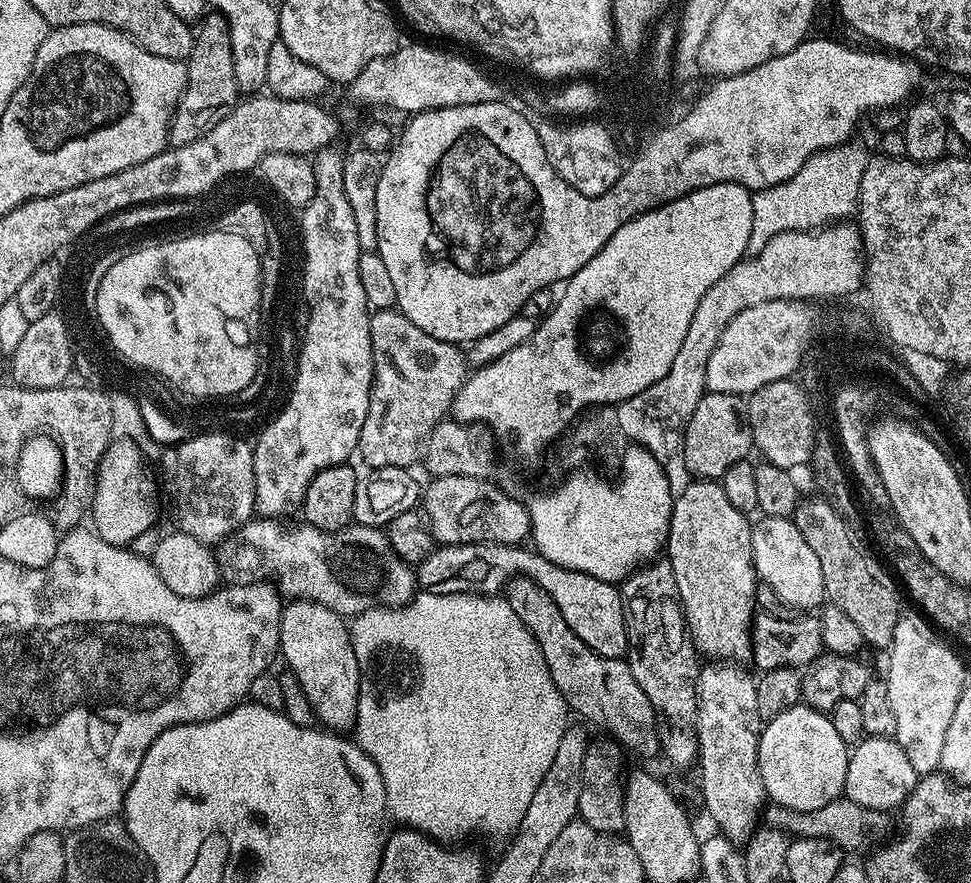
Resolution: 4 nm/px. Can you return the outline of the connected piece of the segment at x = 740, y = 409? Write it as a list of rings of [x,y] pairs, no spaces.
[[[705,391],[698,406],[694,406],[694,414],[690,414],[690,422],[684,431],[682,457],[684,456],[685,466],[693,472],[691,475],[701,480],[719,481],[720,476],[726,474],[726,470],[730,470],[730,466],[734,466],[734,462],[745,459],[749,455],[748,451],[751,453],[753,448],[751,426],[748,424],[745,401],[739,396]]]

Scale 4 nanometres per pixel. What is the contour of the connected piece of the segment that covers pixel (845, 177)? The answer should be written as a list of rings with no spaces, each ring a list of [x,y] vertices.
[[[857,142],[839,144],[833,148],[827,148],[821,152],[815,152],[798,174],[778,186],[759,189],[752,196],[754,206],[754,222],[752,223],[752,233],[748,243],[748,252],[755,254],[762,250],[762,246],[774,234],[779,232],[810,232],[817,228],[823,228],[833,222],[843,221],[851,217],[856,211],[856,201],[860,198],[860,187],[862,186],[862,174],[866,170],[870,156],[864,153],[864,148]]]

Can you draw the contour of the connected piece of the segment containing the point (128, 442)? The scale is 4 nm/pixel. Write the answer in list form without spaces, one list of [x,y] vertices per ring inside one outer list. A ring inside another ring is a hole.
[[[130,438],[109,444],[99,464],[90,518],[93,518],[93,527],[99,531],[100,537],[111,545],[128,546],[136,536],[158,522],[158,484],[155,479],[152,480],[144,464],[143,453]]]

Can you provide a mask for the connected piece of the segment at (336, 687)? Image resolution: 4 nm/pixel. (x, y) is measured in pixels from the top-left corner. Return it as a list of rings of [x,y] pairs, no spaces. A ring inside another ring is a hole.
[[[296,598],[285,603],[280,613],[278,652],[288,663],[285,664],[287,671],[292,672],[302,690],[306,690],[317,721],[328,730],[351,729],[358,714],[360,671],[345,617],[313,600]]]

